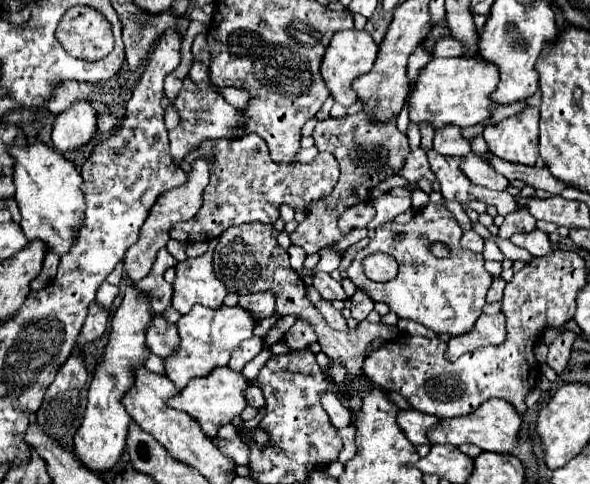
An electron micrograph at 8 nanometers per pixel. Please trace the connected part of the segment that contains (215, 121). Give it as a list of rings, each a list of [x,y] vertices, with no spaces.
[[[189,77],[183,79],[183,87],[179,89],[173,105],[175,105],[181,121],[169,133],[171,155],[173,155],[173,159],[177,159],[181,163],[181,169],[186,173],[189,173],[192,167],[187,167],[187,163],[183,161],[185,153],[189,153],[191,149],[199,147],[199,143],[203,139],[231,139],[235,129],[241,125],[241,111],[239,109],[231,107],[219,93],[209,91],[209,89],[199,89]]]

